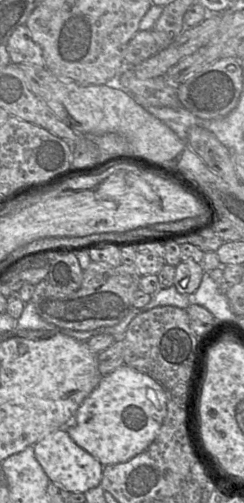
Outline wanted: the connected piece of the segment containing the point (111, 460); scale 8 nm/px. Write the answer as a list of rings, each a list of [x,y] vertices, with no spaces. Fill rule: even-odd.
[[[122,365],[107,375],[103,375],[97,387],[90,393],[90,395],[83,401],[83,403],[78,408],[75,416],[70,422],[70,427],[65,428],[70,435],[70,437],[83,449],[89,452],[92,456],[94,456],[101,464],[104,466],[118,464],[126,462],[136,455],[142,453],[144,450],[148,448],[148,446],[155,440],[157,437],[162,424],[167,416],[167,404],[168,404],[168,390],[162,386],[155,379],[150,377],[149,375],[140,372],[134,368],[131,368],[126,365]]]

